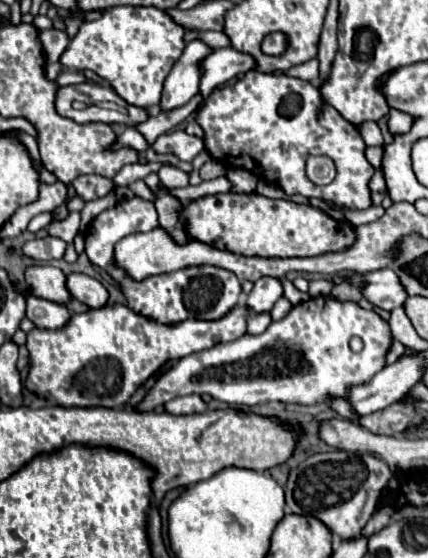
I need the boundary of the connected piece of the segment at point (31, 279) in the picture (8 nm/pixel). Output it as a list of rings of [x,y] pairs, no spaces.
[[[35,265],[29,267],[25,273],[25,281],[31,287],[29,293],[57,305],[67,305],[73,299],[65,285],[65,277],[67,275],[61,269],[51,265]]]

